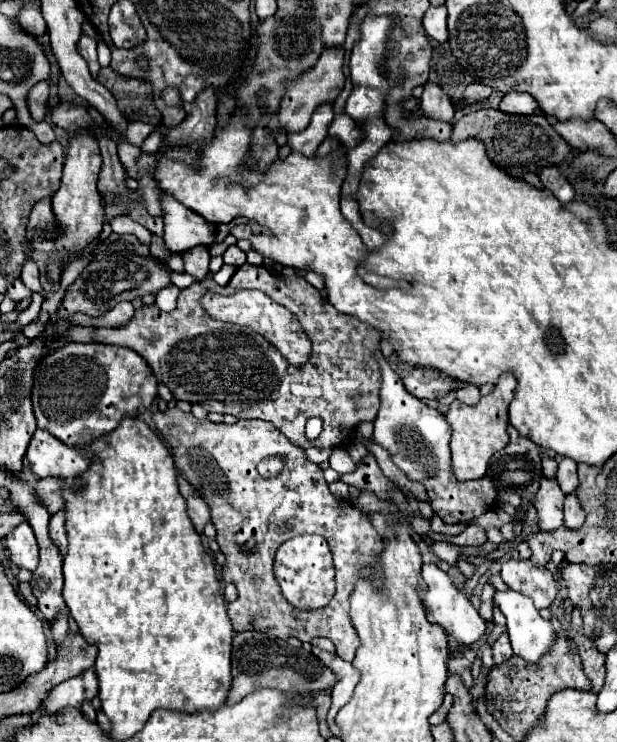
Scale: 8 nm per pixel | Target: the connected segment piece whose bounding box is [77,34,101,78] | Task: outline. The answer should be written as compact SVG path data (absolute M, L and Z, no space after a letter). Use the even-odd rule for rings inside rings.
M83 34L81 40L79 40L79 44L77 44L77 50L79 50L79 54L83 56L83 60L87 62L91 76L97 78L101 66L99 66L99 62L97 62L97 44L95 44L95 40Z

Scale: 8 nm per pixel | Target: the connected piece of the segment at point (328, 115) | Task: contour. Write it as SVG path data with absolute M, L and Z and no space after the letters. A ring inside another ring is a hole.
M325 102L315 110L315 114L305 130L287 134L291 150L301 152L303 156L315 156L319 144L327 136L327 128L331 122L333 122L333 102Z

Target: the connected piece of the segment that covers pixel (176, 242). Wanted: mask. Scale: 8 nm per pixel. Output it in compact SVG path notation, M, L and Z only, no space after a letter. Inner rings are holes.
M161 192L161 202L165 210L165 244L171 252L181 254L195 246L211 246L215 242L215 232L207 226L207 222L185 208L183 204L175 202L173 196Z

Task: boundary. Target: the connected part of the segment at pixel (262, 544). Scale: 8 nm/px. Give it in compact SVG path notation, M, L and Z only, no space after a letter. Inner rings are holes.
M167 408L165 412L153 412L153 424L157 432L165 436L165 442L169 442L175 458L177 472L201 494L201 498L211 508L211 522L217 528L217 544L221 546L221 552L227 558L227 566L223 568L223 580L235 584L239 590L239 598L229 604L229 616L233 622L235 632L245 630L261 630L263 634L269 634L269 638L281 638L287 640L289 636L299 638L301 642L311 642L315 636L329 638L335 644L335 652L343 660L353 660L357 648L361 646L361 640L351 624L349 618L349 594L355 590L357 578L363 574L365 566L373 566L377 562L377 556L383 552L383 540L367 520L367 516L351 506L347 500L339 500L329 492L329 486L323 478L323 470L307 460L305 450L289 444L289 440L271 424L263 420L239 420L237 424L215 424L209 420L197 420L193 414L185 414L179 408ZM273 454L285 456L285 468L277 478L265 480L257 474L257 464ZM299 534L319 534L327 540L331 554L333 554L333 566L335 566L335 582L337 592L335 598L319 608L319 610L301 610L285 602L285 596L281 594L281 588L273 574L273 558L277 548Z

